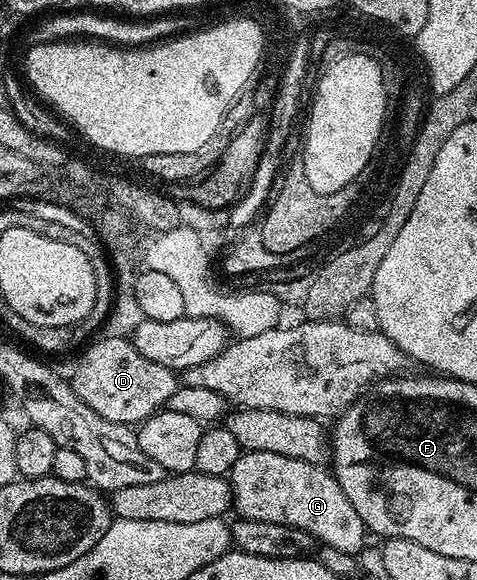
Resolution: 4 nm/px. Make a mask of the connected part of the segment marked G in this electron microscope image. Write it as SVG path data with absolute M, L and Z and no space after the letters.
M244 452L234 462L230 473L232 485L232 499L235 511L245 520L261 520L262 522L274 522L294 526L298 530L308 532L317 542L325 548L342 550L342 554L350 554L359 557L364 543L370 539L368 527L358 518L358 510L350 506L350 498L342 494L342 486L338 486L336 477L327 467L318 464L307 464L304 460L286 458L282 454L270 454L269 452Z

